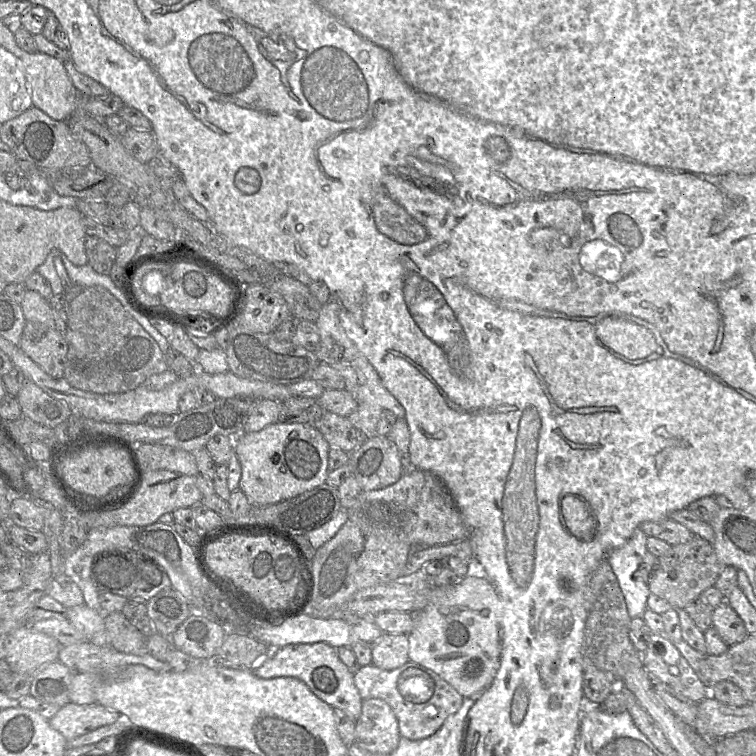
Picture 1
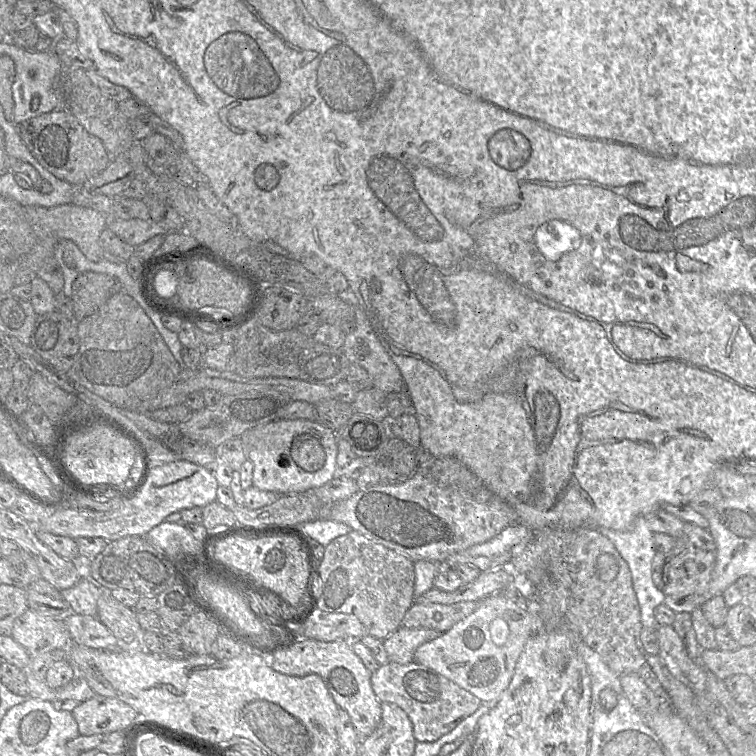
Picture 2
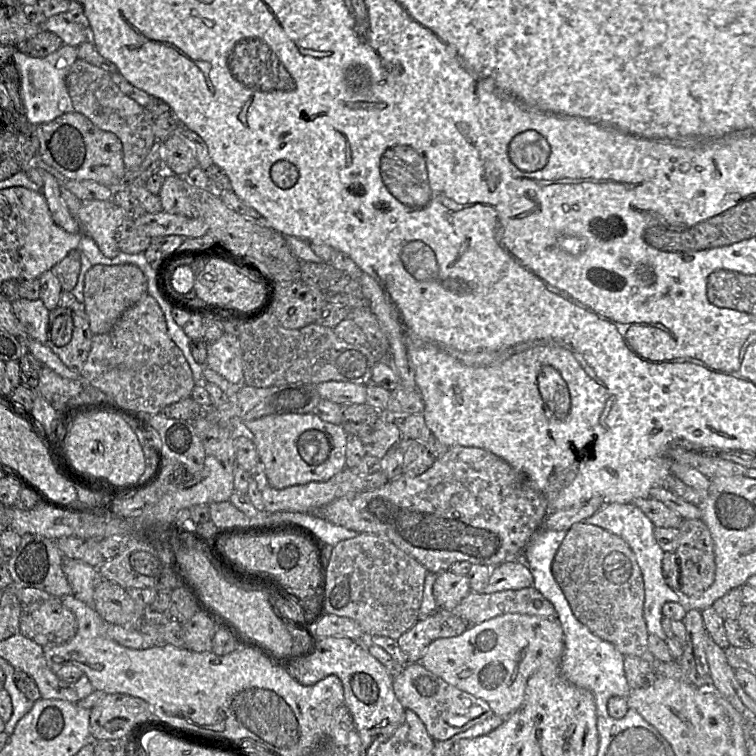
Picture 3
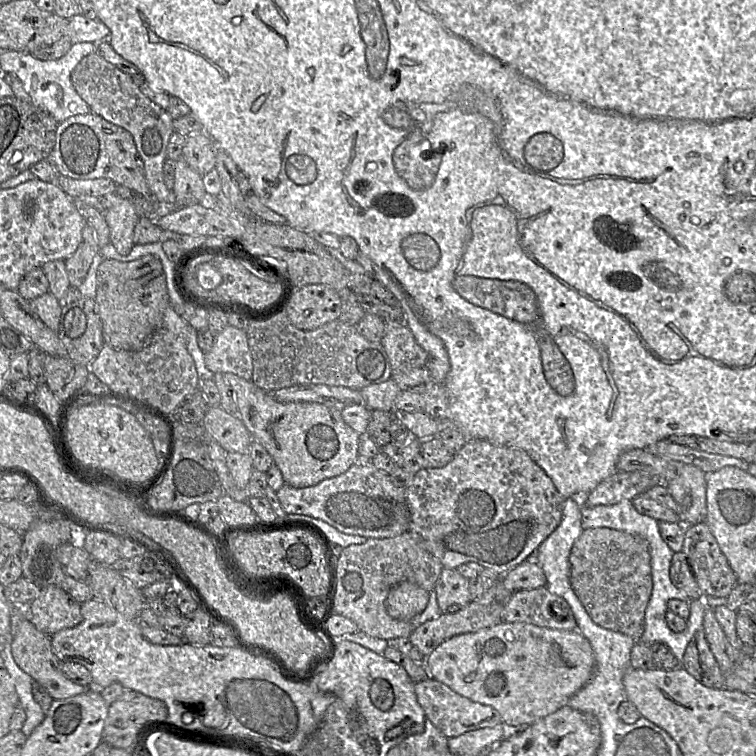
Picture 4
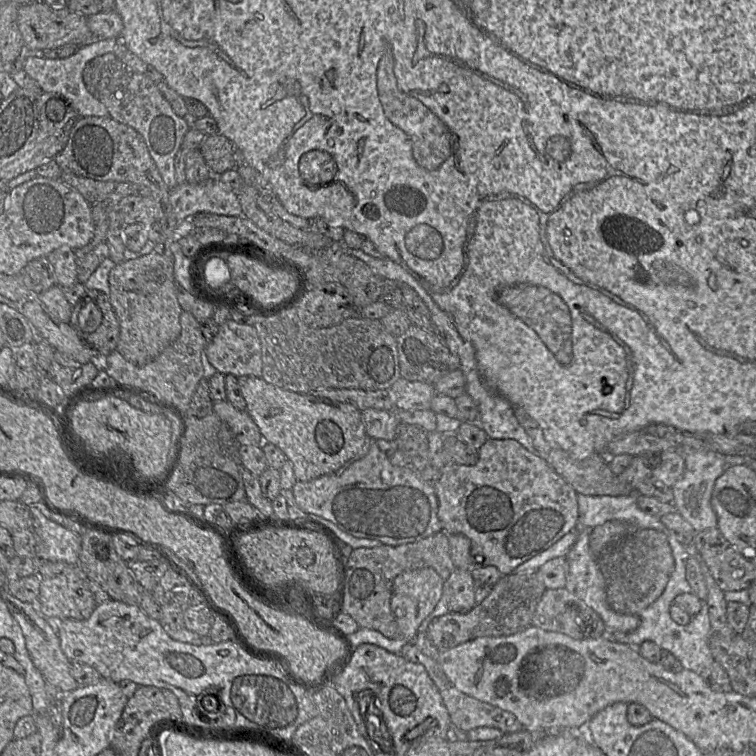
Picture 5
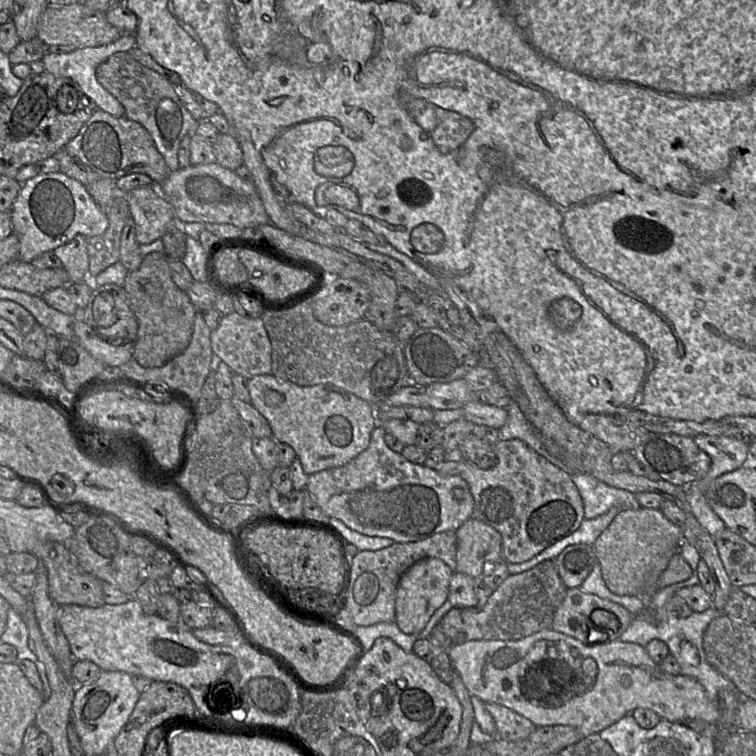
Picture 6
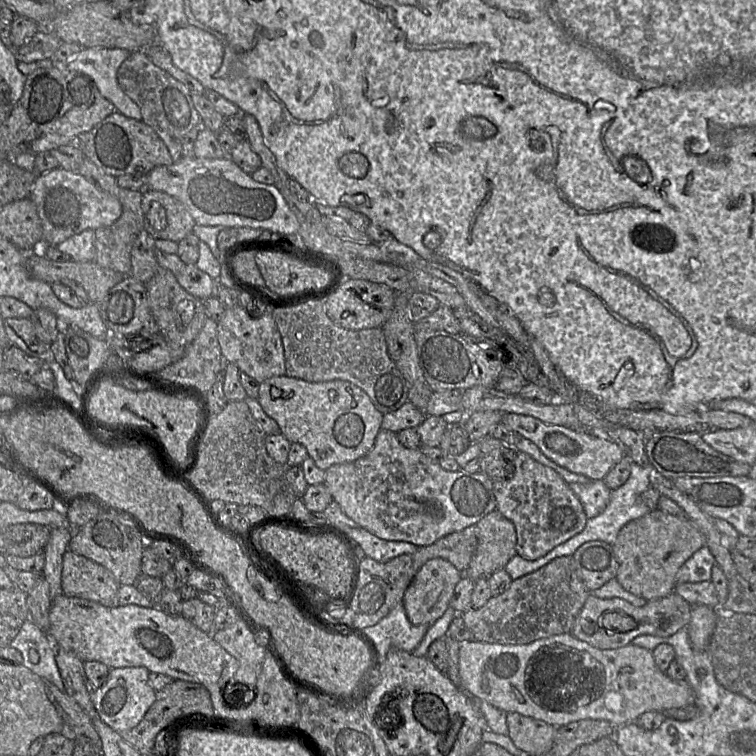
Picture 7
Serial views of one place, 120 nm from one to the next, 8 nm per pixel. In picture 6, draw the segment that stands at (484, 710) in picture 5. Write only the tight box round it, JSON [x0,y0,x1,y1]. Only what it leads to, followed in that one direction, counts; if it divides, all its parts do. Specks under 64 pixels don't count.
[484,703,537,741]

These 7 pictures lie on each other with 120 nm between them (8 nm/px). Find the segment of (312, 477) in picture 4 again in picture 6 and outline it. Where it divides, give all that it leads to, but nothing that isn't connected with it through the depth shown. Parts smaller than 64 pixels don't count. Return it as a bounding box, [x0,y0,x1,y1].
[247,374,378,475]

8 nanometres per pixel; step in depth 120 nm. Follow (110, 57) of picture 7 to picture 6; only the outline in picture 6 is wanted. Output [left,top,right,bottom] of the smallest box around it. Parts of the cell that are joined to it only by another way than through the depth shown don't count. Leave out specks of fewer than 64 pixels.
[40,32,135,117]

